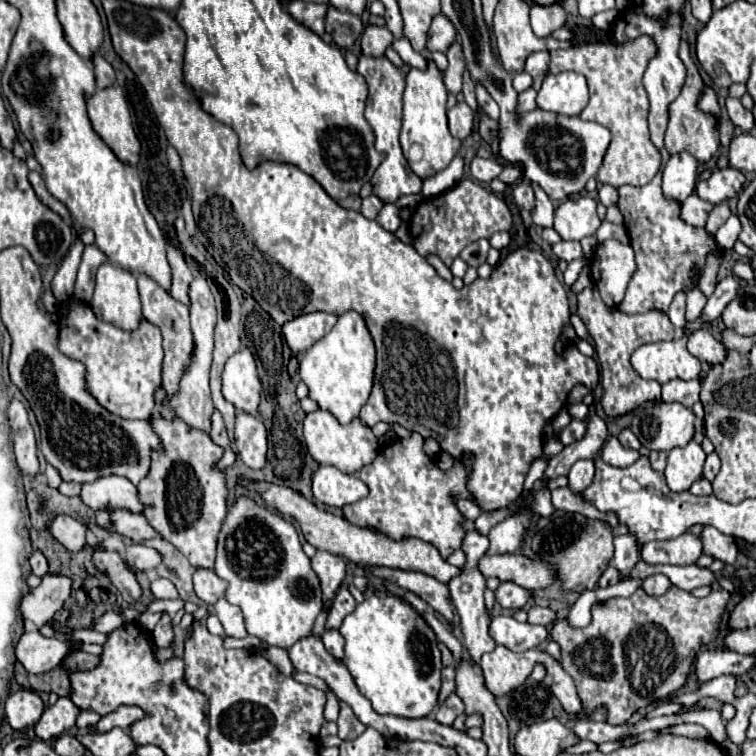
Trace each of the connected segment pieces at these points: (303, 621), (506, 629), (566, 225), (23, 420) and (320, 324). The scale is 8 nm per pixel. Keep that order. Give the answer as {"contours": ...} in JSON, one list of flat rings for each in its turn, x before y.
{"contours":[[[241,497,227,511,219,531,215,573,229,583,225,597,241,607,249,635,289,649,311,633,323,601,317,575,311,569,303,575,303,563,309,563,309,557,301,549,299,535,281,515,247,497]],[[493,617,489,633,499,645,505,645,511,651,535,649,549,637,545,627,519,623,513,617]],[[569,197,555,211,553,229,565,241,581,241,583,237,595,235,601,225,597,217,597,199,591,197]],[[13,399,9,405,9,425,11,425,11,433,13,433,13,447,15,447,17,465,19,465,21,473,35,477,39,473,35,433,29,423,27,409,17,399]],[[325,311,299,315,283,325,283,335,291,351,301,353,301,351,307,351,317,339,327,335,333,329,335,321,337,317]]]}

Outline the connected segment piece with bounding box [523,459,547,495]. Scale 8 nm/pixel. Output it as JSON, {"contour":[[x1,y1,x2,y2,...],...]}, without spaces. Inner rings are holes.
{"contour":[[537,459,537,461,531,465,531,469,529,469,529,473,527,473,527,479,525,479,523,495,527,495,527,493,529,493,529,489,533,487,533,483,543,475,545,467,547,467,547,461,543,461,543,459]]}

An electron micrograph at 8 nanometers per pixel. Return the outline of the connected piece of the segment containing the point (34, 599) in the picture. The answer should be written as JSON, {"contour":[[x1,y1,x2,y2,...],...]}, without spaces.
{"contour":[[47,573,39,587,31,589,21,599,21,613,37,627,47,625,71,595,73,581,65,575]]}

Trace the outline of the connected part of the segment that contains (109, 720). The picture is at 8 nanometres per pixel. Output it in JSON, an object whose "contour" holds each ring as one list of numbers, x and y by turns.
{"contour":[[119,707,117,711,101,717,101,721,97,723,97,731,107,733,113,727,121,727,123,731,127,731,131,727,131,723,135,723,139,719,143,719,143,709,139,709,139,707]]}

